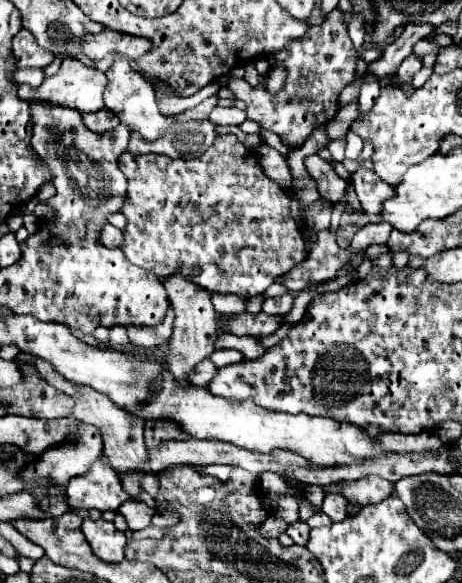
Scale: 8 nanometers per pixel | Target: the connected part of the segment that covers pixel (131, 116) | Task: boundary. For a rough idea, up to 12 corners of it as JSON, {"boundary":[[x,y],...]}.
{"boundary":[[129,58],[105,72],[105,106],[145,140],[196,119],[192,109],[165,118],[153,86]]}

